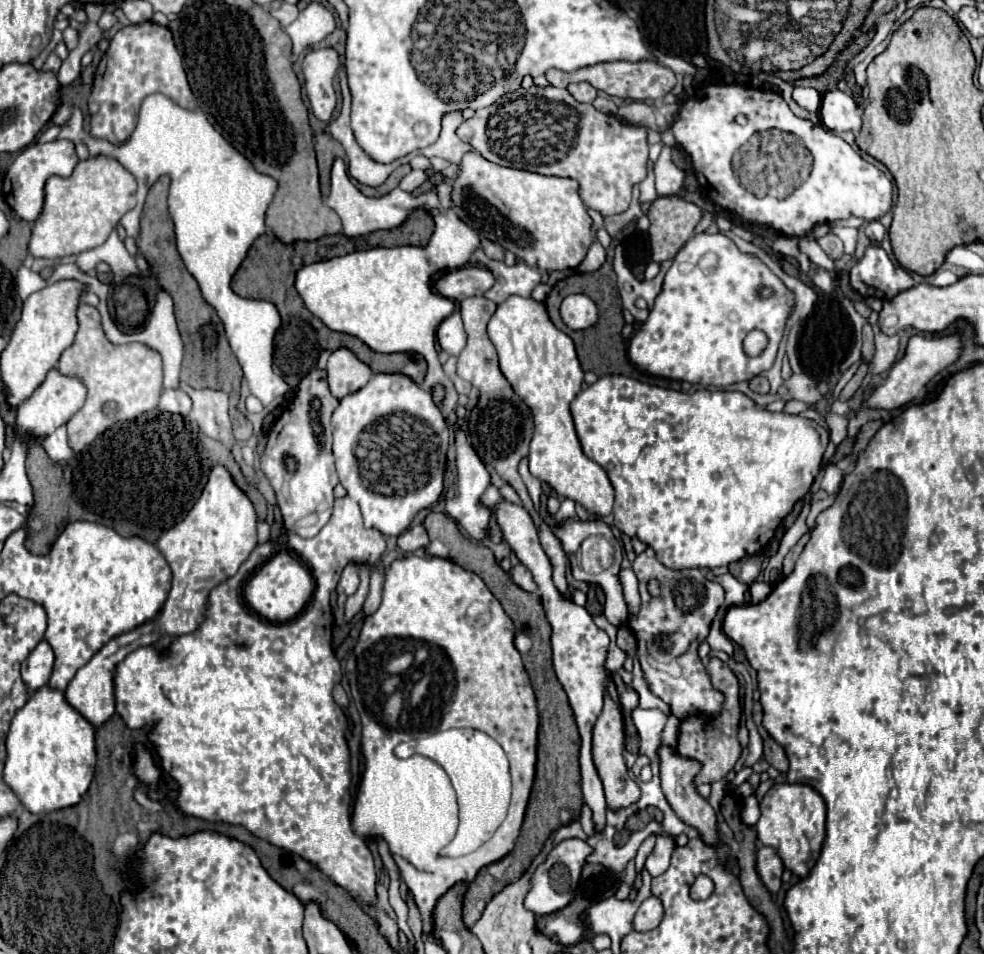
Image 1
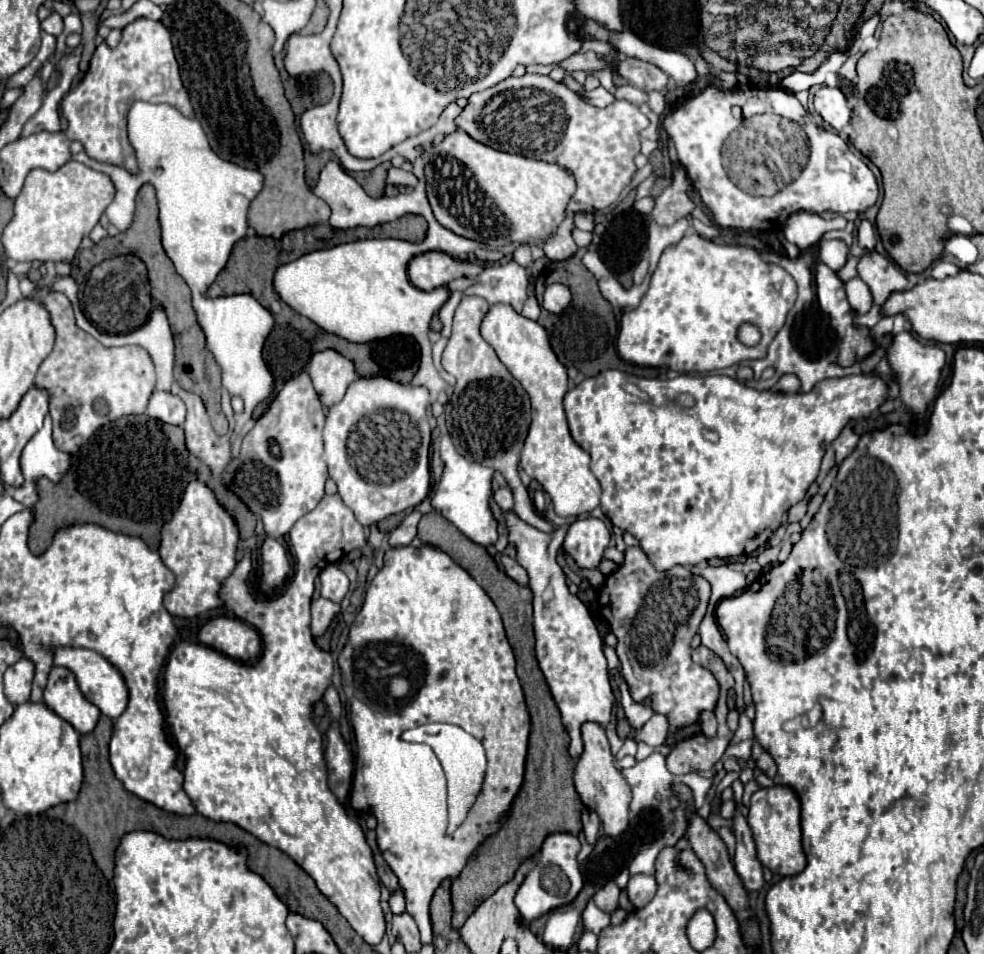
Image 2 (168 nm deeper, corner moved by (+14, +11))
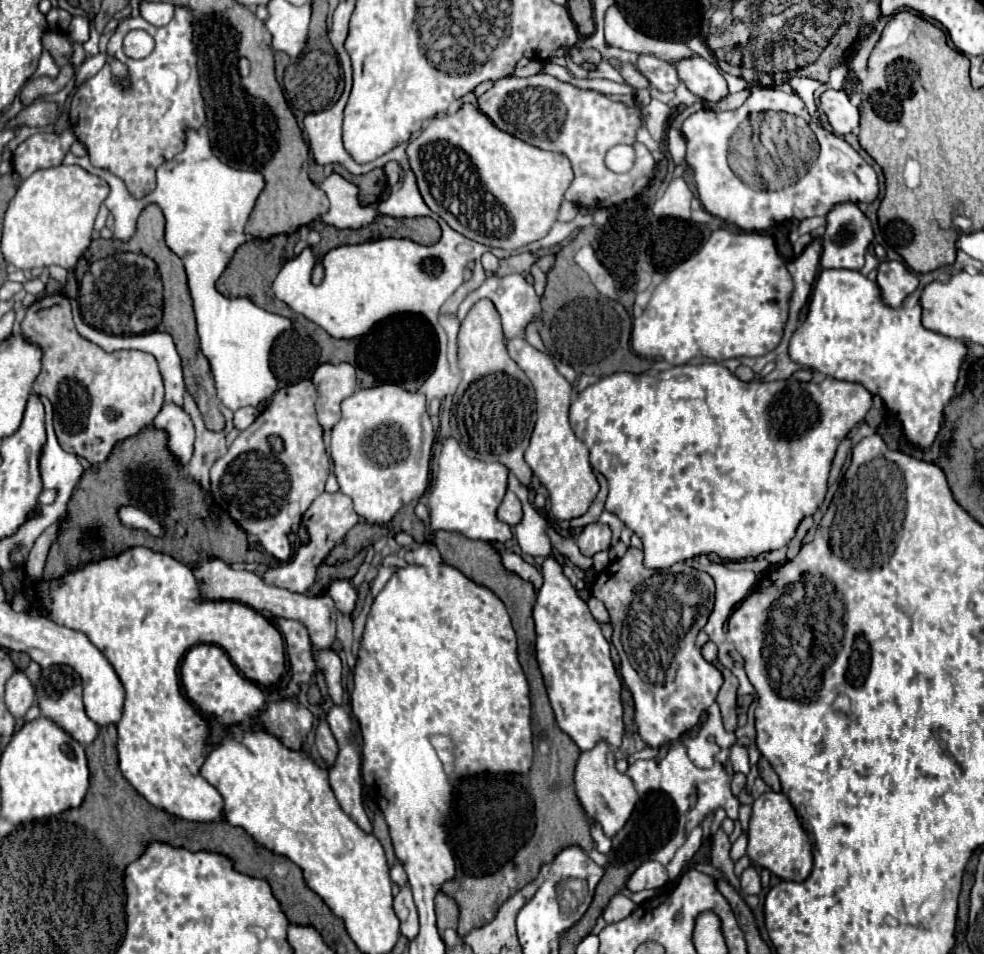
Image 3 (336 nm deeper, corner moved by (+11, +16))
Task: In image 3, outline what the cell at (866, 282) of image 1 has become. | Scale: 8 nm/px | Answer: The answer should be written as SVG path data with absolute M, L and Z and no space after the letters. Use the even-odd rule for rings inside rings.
M882 262L876 282L884 292L884 302L892 308L900 308L904 298L918 288L918 276L902 262Z

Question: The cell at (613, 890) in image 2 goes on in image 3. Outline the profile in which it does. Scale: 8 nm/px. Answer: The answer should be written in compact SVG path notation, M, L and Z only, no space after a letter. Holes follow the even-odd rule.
M618 894L618 896L614 896L614 898L610 900L610 904L606 906L602 918L606 920L606 924L616 924L616 922L628 918L634 910L636 910L636 904L634 904L628 896Z

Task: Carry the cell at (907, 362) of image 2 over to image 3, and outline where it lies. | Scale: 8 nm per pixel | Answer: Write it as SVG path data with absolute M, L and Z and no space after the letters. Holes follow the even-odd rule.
M822 270L812 298L808 306L808 316L804 324L792 334L788 354L790 360L818 370L824 376L846 380L846 382L858 382L862 384L870 394L880 394L884 400L884 406L888 412L896 414L896 408L900 412L900 424L902 434L908 444L912 444L918 450L928 450L936 434L942 426L942 412L946 404L956 396L954 388L958 382L958 374L962 364L966 362L968 348L964 340L948 338L944 334L932 332L922 326L922 306L916 304L912 308L890 308L882 300L880 286L874 280L868 280L860 272L852 270Z

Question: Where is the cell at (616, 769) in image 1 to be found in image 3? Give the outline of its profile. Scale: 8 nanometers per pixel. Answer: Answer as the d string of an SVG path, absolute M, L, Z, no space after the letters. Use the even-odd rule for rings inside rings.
M598 742L596 748L580 754L580 760L576 764L574 782L576 782L578 800L580 800L586 816L590 820L598 822L608 838L612 838L618 830L622 830L622 826L626 824L626 820L630 818L630 814L638 802L638 794L636 794L634 782L626 774L620 774L614 768L614 752L610 750L610 746L606 742Z

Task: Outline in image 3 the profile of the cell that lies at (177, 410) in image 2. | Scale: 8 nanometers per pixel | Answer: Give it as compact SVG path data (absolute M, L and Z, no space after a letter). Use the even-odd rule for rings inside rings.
M164 404L154 418L154 428L166 432L170 454L178 466L186 466L194 452L194 426L190 416L182 408L176 408L176 404Z

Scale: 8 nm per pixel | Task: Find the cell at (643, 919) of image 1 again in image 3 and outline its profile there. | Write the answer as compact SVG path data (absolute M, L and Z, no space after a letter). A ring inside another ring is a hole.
M646 860L640 864L640 868L630 876L628 880L628 890L630 892L640 892L640 890L656 890L662 888L668 882L668 872L666 866L662 866L656 860Z

